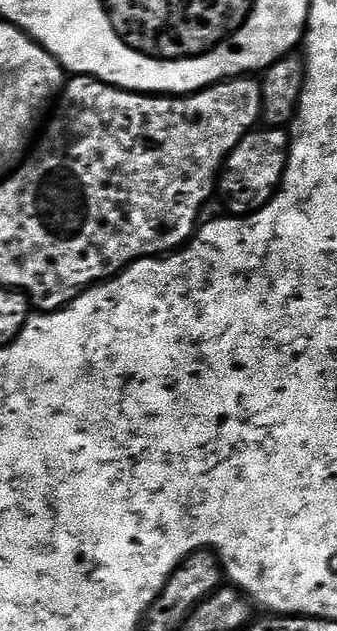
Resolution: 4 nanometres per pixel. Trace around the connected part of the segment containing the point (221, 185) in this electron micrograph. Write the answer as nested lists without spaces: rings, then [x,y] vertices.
[[[259,127],[245,135],[241,143],[230,153],[223,163],[222,170],[217,178],[218,196],[223,196],[227,204],[226,212],[231,215],[246,215],[256,213],[265,207],[279,191],[279,184],[287,170],[287,154],[291,152],[291,139],[288,130],[283,127]]]

